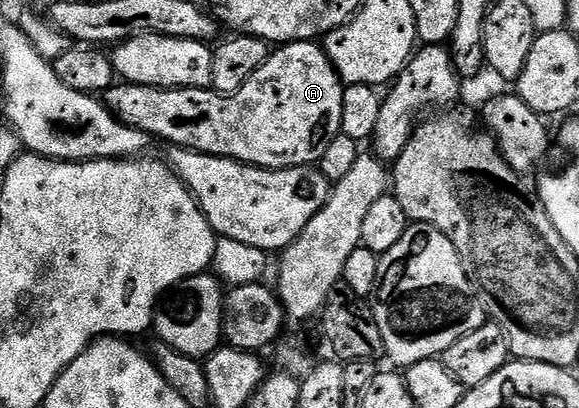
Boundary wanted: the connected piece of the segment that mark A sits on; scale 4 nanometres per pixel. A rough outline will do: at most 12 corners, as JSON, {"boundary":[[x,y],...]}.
{"boundary":[[318,42],[231,95],[119,81],[101,99],[167,145],[316,162],[343,88]]}

